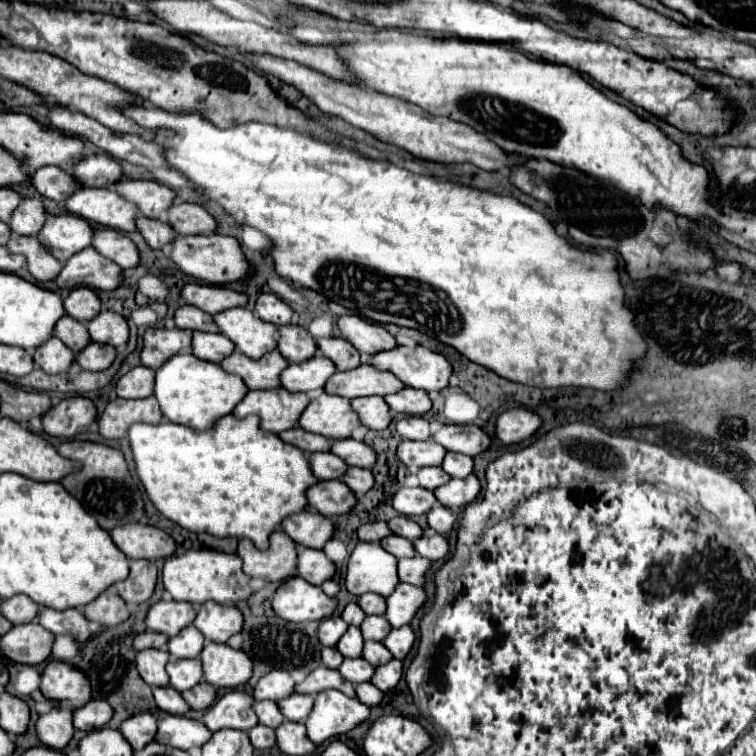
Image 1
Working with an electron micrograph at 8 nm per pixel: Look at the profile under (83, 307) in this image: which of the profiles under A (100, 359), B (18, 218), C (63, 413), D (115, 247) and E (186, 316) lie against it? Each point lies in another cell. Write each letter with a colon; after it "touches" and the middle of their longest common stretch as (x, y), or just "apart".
A: apart
B: apart
C: apart
D: apart
E: apart

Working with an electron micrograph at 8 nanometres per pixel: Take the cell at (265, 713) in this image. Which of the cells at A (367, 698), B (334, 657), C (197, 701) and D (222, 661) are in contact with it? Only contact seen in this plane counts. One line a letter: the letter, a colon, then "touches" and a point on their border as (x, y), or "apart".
A: apart
B: apart
C: apart
D: apart

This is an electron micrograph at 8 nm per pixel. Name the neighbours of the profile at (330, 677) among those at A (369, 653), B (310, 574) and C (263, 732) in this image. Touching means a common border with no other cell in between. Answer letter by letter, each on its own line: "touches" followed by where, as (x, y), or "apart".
A: apart
B: apart
C: apart

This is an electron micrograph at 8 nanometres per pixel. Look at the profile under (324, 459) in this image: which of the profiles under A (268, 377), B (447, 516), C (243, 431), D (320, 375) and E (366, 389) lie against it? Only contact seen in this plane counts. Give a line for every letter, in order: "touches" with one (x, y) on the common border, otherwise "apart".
A: apart
B: apart
C: touches (311, 468)
D: apart
E: apart

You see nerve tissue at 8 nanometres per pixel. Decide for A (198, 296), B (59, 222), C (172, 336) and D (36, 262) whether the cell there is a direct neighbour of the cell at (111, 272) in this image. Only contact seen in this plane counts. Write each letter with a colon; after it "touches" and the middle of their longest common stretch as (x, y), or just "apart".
A: apart
B: touches (76, 252)
C: apart
D: touches (58, 273)

